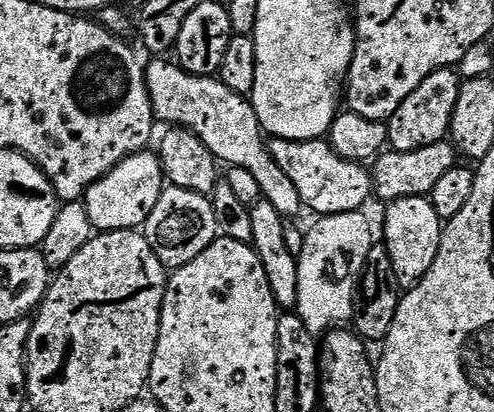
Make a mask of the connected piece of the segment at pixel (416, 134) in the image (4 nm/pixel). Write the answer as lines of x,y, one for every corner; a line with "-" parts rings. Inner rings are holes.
441,68
428,74
428,78
424,78
408,98
404,98
402,105
390,117
389,147
396,152
411,152
447,139
462,85
463,81
454,68

